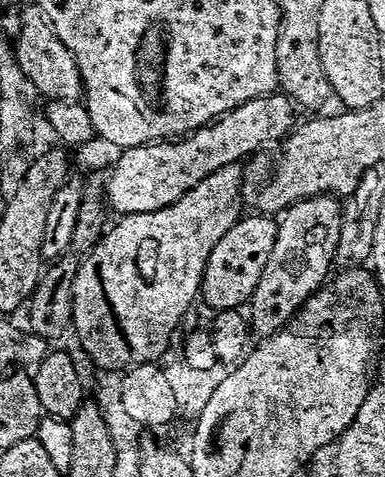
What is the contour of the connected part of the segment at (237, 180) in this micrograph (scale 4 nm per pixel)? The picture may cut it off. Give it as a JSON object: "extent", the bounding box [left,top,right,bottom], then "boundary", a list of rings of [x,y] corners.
{"extent":[72,163,244,369],"boundary":[[[243,163],[222,166],[210,178],[202,178],[194,190],[162,210],[129,212],[111,225],[94,247],[83,253],[74,278],[74,306],[72,328],[81,338],[81,344],[89,352],[97,369],[122,368],[159,361],[168,348],[172,331],[188,312],[192,299],[200,296],[200,283],[206,270],[206,262],[218,240],[230,226],[242,219],[244,208]]]}

